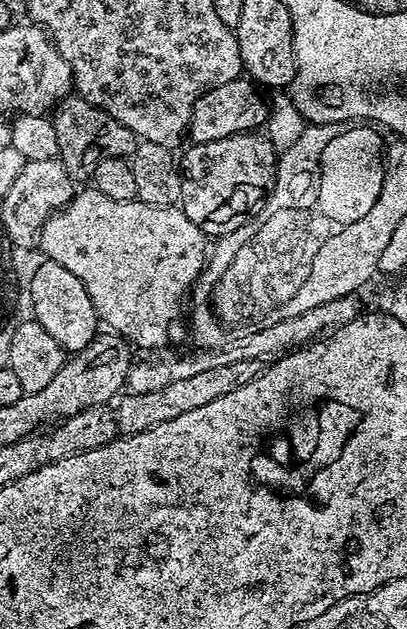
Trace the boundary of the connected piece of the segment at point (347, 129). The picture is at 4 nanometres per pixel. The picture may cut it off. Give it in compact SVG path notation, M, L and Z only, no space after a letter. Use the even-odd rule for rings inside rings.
M326 124L326 142L316 152L316 180L308 184L303 194L292 197L269 209L271 216L284 210L308 210L314 214L328 214L330 220L342 226L355 226L380 203L384 192L382 182L390 174L390 162L386 155L385 141L380 141L381 133L372 126L337 126Z

